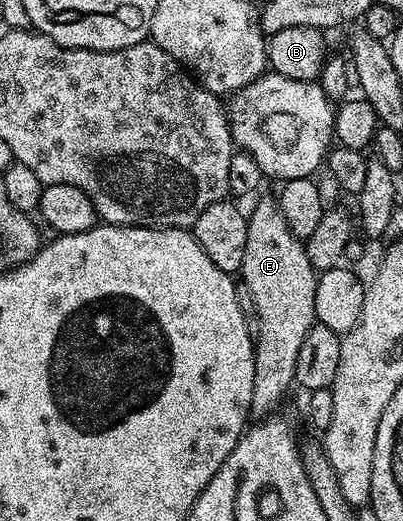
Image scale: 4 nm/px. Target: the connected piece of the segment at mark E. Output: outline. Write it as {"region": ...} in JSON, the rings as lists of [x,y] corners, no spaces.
{"region":[[[275,197],[255,199],[256,207],[248,214],[246,256],[242,256],[239,277],[254,296],[258,308],[258,332],[254,335],[254,392],[251,417],[263,420],[275,415],[288,389],[296,380],[298,351],[306,332],[317,321],[315,288],[318,271],[310,264],[304,242],[295,238],[280,211]]]}

